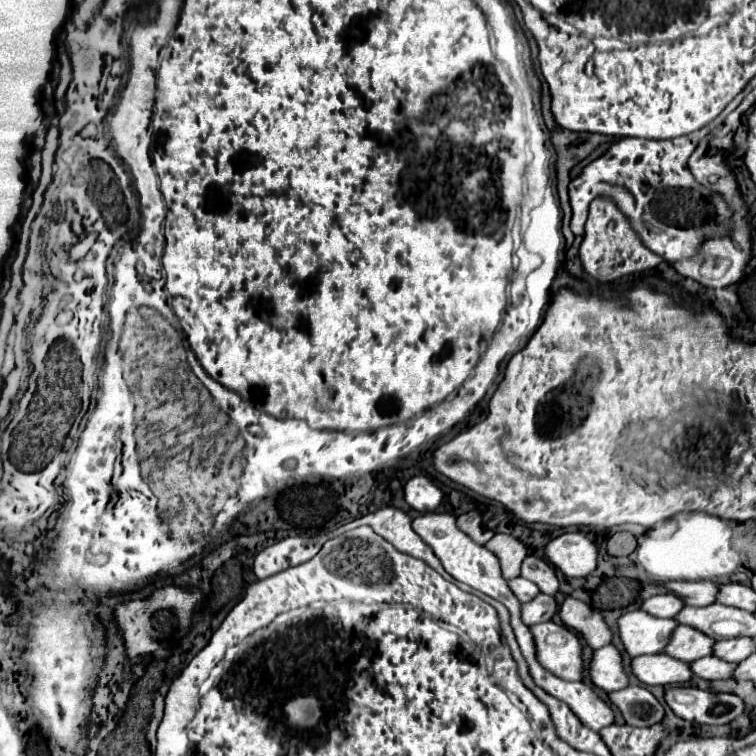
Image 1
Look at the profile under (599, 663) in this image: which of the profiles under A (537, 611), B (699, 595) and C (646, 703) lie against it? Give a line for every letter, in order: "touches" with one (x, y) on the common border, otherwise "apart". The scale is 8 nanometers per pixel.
A: apart
B: apart
C: touches (619, 689)

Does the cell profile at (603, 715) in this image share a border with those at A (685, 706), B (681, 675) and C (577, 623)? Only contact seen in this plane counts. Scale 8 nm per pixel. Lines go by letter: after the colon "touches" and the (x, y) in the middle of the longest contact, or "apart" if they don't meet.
A: apart
B: apart
C: apart

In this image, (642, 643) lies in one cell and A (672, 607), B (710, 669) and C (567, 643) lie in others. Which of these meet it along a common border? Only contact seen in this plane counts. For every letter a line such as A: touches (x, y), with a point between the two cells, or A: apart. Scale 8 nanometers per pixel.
A: touches (655, 614)
B: apart
C: apart

